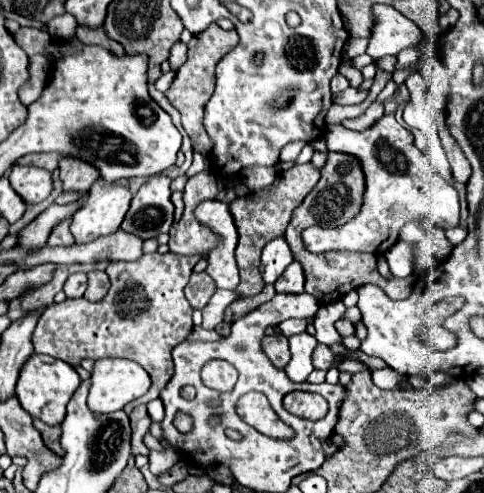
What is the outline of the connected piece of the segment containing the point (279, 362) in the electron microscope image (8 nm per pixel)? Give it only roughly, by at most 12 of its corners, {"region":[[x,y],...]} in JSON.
{"region":[[267,336],[265,354],[277,368],[291,358],[287,336]]}

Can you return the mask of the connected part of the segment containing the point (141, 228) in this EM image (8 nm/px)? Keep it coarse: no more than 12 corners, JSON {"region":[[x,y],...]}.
{"region":[[151,176],[121,228],[143,240],[173,224],[171,178]]}

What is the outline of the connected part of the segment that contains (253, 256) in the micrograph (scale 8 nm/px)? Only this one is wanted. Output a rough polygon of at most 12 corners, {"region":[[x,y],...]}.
{"region":[[293,166],[269,192],[229,204],[239,230],[243,298],[265,286],[261,248],[285,232],[291,212],[319,182]]}

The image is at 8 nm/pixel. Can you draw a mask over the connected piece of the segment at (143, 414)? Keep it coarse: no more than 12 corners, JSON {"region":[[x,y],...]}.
{"region":[[147,406],[131,412],[133,454],[149,454],[141,444],[151,424]]}

